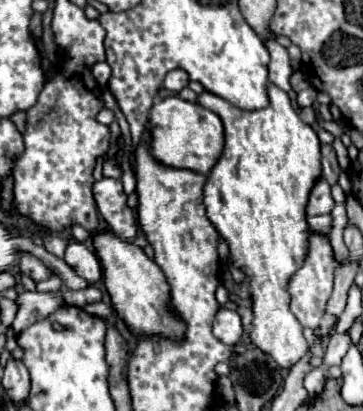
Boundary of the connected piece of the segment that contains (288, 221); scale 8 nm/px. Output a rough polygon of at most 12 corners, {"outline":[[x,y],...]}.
{"outline":[[284,90],[224,122],[206,216],[248,280],[252,342],[308,350],[288,282],[308,254],[320,142]]}

